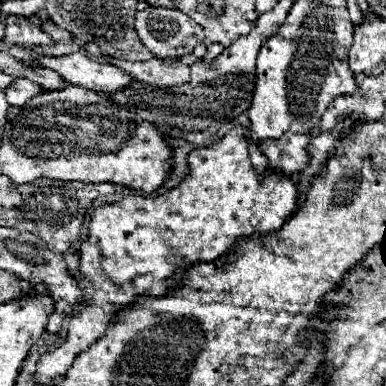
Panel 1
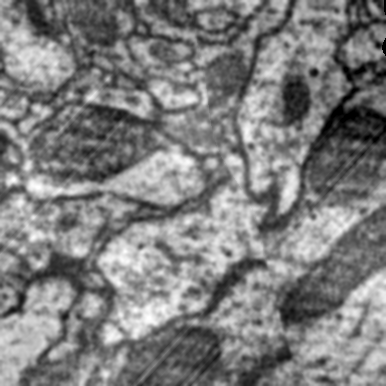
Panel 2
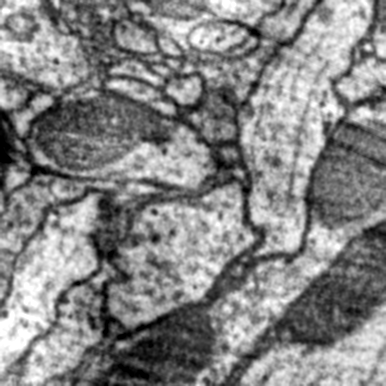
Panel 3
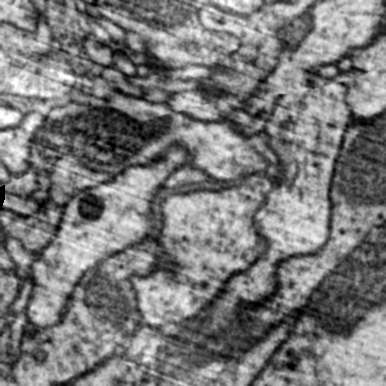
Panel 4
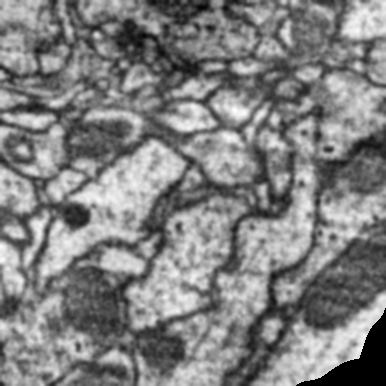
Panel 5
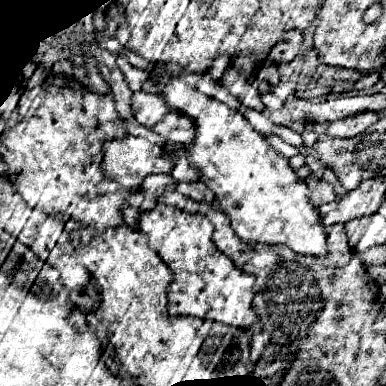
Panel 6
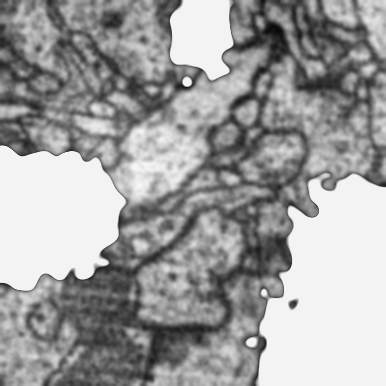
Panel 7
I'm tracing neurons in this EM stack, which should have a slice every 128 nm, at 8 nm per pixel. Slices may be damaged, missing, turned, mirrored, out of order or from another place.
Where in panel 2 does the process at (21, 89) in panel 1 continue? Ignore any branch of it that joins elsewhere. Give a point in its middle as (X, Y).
(39, 113)

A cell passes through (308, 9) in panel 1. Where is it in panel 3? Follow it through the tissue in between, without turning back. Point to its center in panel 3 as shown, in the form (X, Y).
(284, 128)

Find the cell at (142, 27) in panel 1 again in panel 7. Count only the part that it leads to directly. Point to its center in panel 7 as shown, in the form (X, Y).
(81, 42)

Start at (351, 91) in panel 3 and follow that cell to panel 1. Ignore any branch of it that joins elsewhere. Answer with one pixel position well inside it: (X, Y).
(376, 38)

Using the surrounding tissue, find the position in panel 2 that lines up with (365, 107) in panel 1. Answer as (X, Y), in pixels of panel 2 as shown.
(360, 90)

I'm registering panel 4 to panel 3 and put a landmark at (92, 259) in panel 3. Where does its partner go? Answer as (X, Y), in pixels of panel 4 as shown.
(109, 252)

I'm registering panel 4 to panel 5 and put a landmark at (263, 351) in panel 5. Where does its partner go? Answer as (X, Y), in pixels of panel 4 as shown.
(280, 344)

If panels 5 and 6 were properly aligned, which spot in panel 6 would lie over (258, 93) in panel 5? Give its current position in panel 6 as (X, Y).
(127, 93)

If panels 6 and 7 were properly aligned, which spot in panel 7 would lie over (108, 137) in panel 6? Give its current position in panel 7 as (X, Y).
(277, 137)

